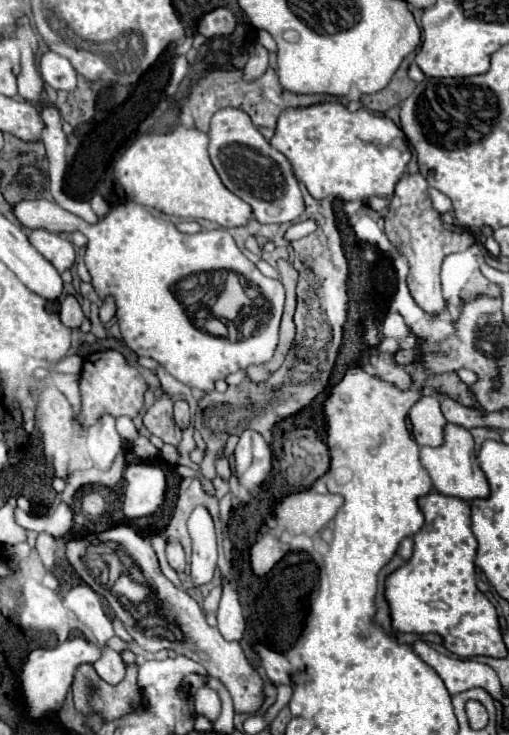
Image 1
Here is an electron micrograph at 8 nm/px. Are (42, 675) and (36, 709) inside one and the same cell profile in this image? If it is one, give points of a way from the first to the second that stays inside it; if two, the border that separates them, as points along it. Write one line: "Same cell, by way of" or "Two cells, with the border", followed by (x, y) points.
Same cell, by way of (38, 692)

